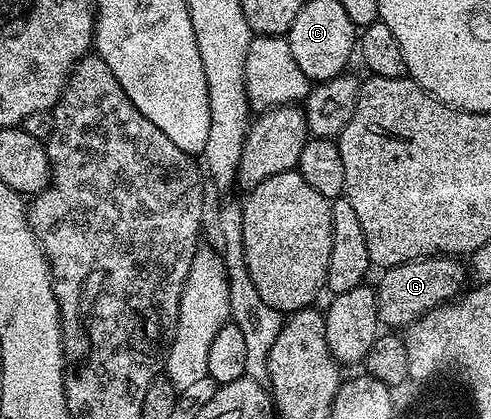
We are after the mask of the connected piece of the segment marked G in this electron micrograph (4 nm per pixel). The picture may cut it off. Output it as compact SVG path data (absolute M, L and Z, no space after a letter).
M436 255L384 268L380 272L383 274L379 277L379 285L374 286L380 322L387 327L410 327L426 313L454 302L464 292L463 280L469 277L468 270L455 261L458 260L451 255Z

